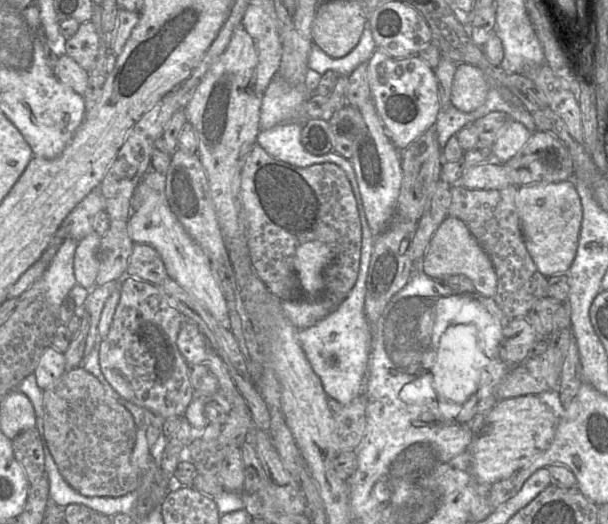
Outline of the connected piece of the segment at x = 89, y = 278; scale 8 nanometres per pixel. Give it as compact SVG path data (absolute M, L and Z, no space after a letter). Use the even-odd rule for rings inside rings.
M95 232L77 242L74 254L74 275L76 284L92 288L98 273L98 250L101 237Z

